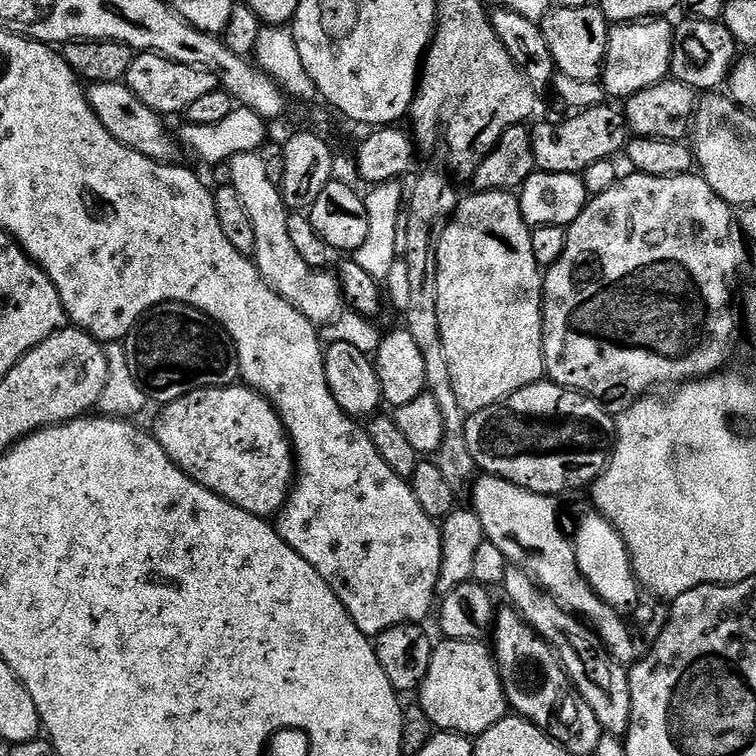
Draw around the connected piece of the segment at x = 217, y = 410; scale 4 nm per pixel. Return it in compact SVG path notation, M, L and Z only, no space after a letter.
M247 386L203 388L188 392L159 410L154 427L156 440L194 482L255 516L272 518L284 507L294 483L294 453L280 415L265 396Z

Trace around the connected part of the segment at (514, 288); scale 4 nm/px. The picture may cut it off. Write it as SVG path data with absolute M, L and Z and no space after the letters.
M472 192L468 197L461 199L456 206L456 212L452 220L446 226L442 234L442 242L438 246L438 326L442 330L442 347L446 350L446 363L450 366L450 382L454 382L454 395L458 398L458 406L462 406L465 414L471 414L478 410L486 410L486 406L494 406L498 401L505 400L510 394L522 390L531 384L539 384L545 379L544 371L544 278L539 262L534 258L534 246L532 245L532 228L524 220L520 209L519 199L511 192Z

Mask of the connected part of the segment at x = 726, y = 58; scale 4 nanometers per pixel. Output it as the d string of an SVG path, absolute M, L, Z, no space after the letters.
M684 18L680 25L675 25L672 38L671 79L681 80L697 93L712 94L727 85L728 76L737 59L737 42L720 20Z

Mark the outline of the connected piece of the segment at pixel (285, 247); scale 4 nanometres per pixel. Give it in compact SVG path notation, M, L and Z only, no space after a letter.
M259 152L234 154L226 166L232 179L230 186L238 190L246 218L250 218L250 226L254 226L254 263L260 276L311 324L325 326L334 323L346 308L340 281L333 273L331 276L331 271L306 266L298 250L294 250L290 234L286 234L290 209L285 206L278 185L270 182L270 177L266 175Z

